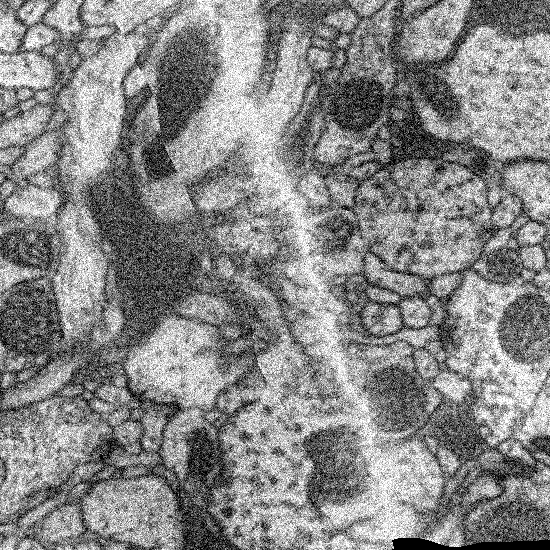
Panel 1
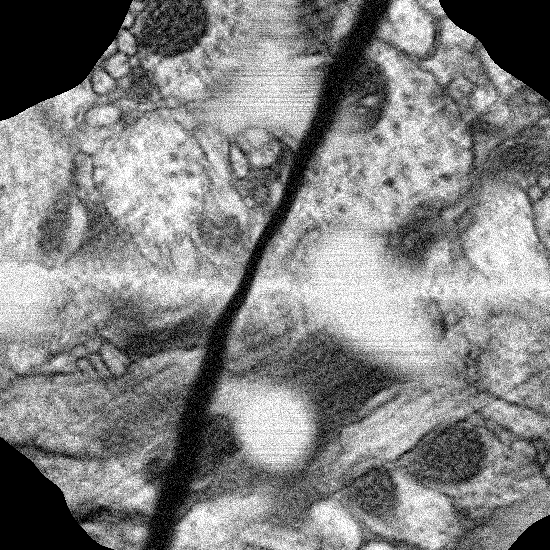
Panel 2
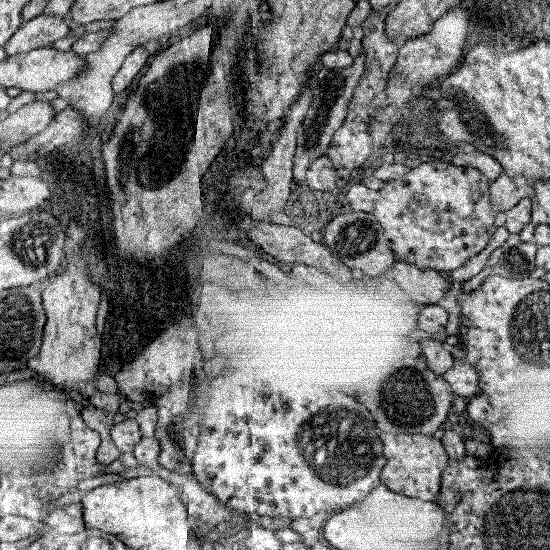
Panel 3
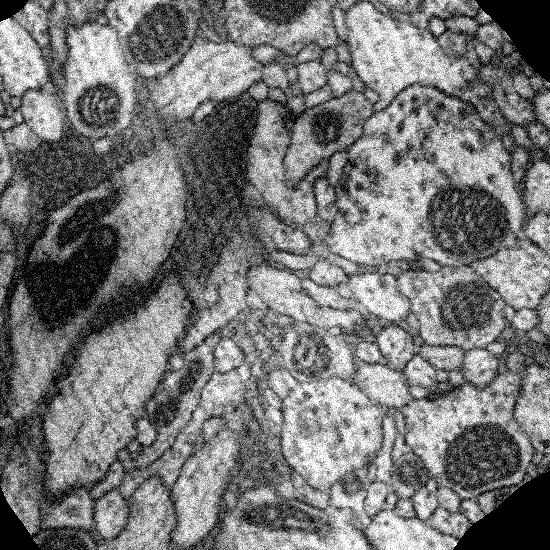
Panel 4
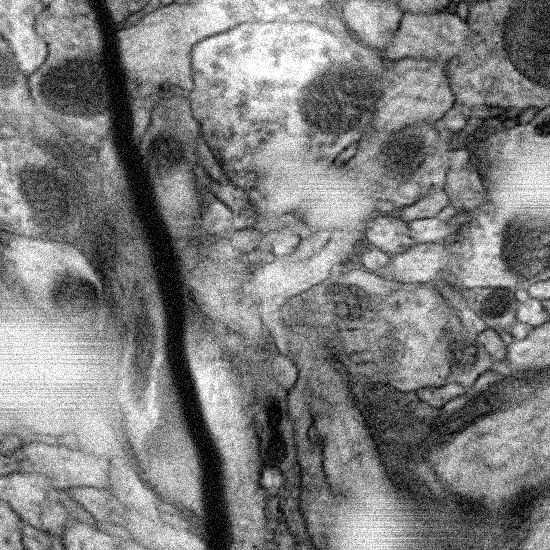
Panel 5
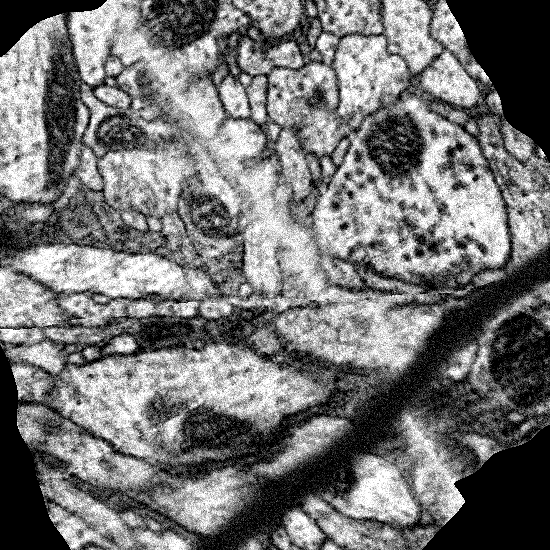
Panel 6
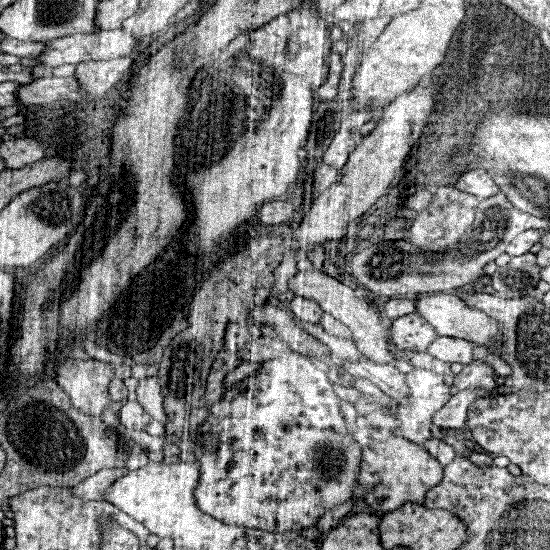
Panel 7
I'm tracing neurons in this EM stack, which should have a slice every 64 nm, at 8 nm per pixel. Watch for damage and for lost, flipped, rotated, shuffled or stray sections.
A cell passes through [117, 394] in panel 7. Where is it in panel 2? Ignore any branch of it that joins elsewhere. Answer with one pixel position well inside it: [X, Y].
[459, 343]

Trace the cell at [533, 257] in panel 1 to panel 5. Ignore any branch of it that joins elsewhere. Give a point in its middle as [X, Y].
[531, 312]

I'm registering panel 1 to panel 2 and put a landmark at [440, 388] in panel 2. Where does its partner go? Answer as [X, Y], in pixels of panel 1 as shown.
[88, 358]

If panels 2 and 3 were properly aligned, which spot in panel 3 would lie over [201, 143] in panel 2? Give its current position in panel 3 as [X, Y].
[430, 278]

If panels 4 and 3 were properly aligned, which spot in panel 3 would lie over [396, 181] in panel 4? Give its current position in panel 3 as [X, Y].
[264, 407]

